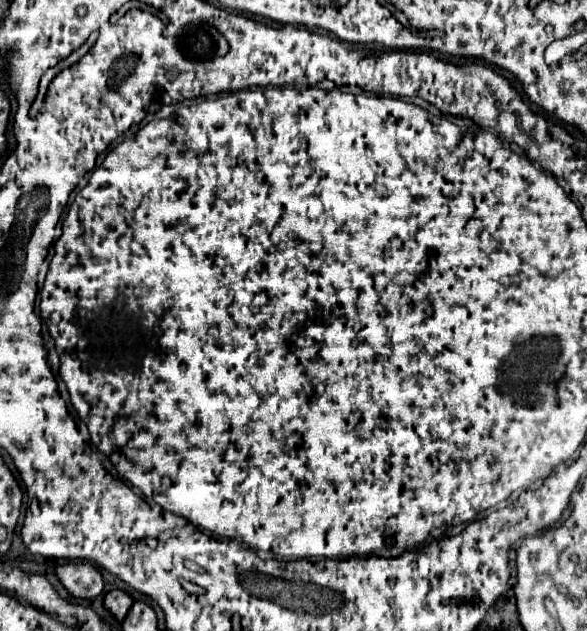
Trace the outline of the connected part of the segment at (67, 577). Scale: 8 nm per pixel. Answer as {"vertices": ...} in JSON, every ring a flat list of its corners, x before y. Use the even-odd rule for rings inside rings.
{"vertices":[[69,563,55,569,59,581,67,587,71,597,95,599,103,591,103,577,95,565,89,563]]}

